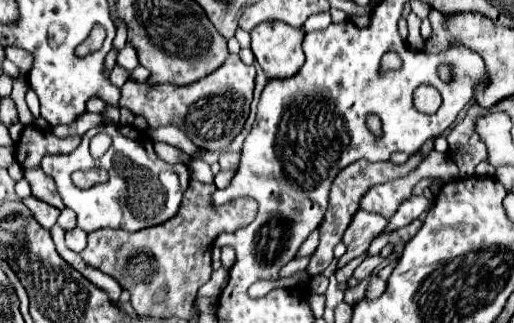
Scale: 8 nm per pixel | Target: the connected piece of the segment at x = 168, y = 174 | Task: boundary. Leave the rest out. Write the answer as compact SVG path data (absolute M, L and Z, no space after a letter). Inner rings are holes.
M99 125L89 129L83 135L81 145L69 153L69 155L47 155L41 161L41 169L55 181L57 191L63 199L63 203L77 213L77 225L85 229L87 233L97 229L125 229L125 231L139 231L153 225L161 225L173 215L177 215L183 193L189 187L191 175L187 165L179 167L179 175L175 173L175 167L161 161L153 151L153 141L145 131L137 131L131 125ZM105 131L113 143L107 149L107 153L99 159L93 159L89 153L89 141L93 135ZM153 153L153 157L151 157ZM103 167L109 173L107 185L95 185L91 189L77 189L71 183L71 173L81 169L93 169Z

